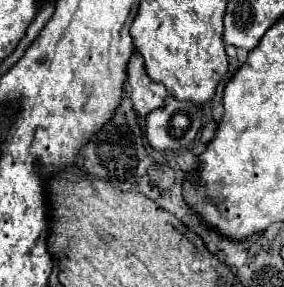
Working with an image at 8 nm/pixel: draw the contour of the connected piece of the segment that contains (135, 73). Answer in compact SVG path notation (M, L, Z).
M137 51L129 59L127 75L129 75L133 107L141 117L145 117L149 111L153 111L165 103L167 89L161 83L155 83L149 79L149 75L143 67L143 57Z

